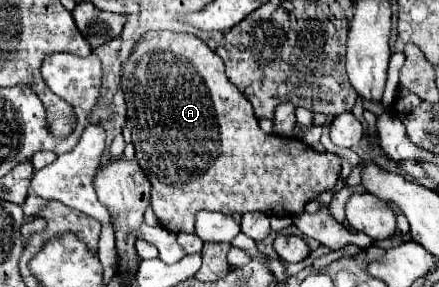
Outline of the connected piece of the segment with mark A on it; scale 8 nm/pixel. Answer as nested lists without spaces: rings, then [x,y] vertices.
[[[146,33],[128,59],[128,65],[124,65],[120,85],[132,127],[136,161],[152,183],[152,209],[160,225],[170,233],[194,233],[196,215],[202,209],[224,215],[259,211],[294,217],[304,213],[304,205],[318,193],[336,185],[340,157],[334,153],[318,153],[294,137],[264,135],[250,101],[228,81],[222,59],[190,33]]]

